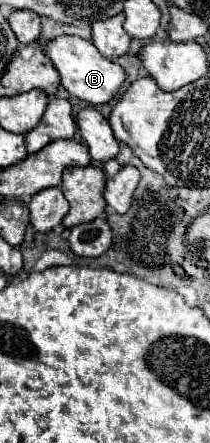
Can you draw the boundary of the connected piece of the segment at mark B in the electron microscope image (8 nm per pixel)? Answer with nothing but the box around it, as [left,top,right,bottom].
[43,35,127,107]

